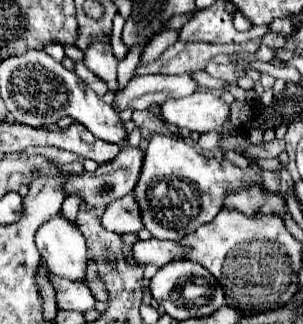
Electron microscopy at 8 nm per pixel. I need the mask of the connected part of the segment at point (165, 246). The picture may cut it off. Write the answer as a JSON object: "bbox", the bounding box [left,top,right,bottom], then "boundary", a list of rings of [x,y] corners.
{"bbox":[133,241,187,267],"boundary":[[[137,241],[133,245],[133,259],[137,265],[155,265],[163,267],[165,263],[171,263],[187,253],[187,247],[175,243],[175,241]]]}

